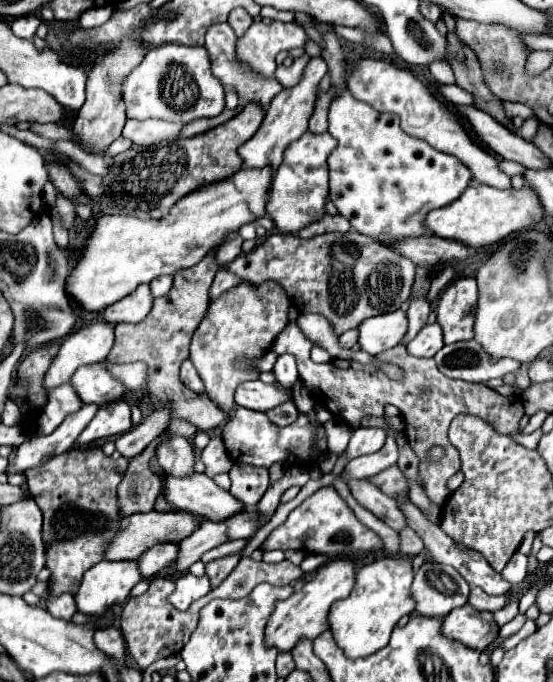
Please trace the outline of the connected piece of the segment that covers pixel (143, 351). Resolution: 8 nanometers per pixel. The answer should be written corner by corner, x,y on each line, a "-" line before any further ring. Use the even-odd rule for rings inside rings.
214,254
204,256
194,268
186,268
182,272
174,274
174,284
170,292
158,300
154,300
154,306
150,314
138,322
138,324
116,324
116,344
108,356
110,362
144,362
148,364
148,396
150,402
158,408
168,404
172,410
172,420
186,420
192,426
196,426
200,432
208,432
222,424
222,414
218,414
218,408
210,402
206,394
190,392
180,380
178,370
180,364
188,358
190,338
198,324
202,322
210,296
208,290
212,286
214,274
218,272
218,264
214,262

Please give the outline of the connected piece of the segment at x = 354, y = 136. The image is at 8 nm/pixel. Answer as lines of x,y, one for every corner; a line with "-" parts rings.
322,26
322,58
328,64
328,72
332,78
332,88
340,88
338,96
330,104
328,112
328,132
338,142
336,148
328,156
328,168
330,168
330,198
336,204
338,212
352,224
354,230
360,234
374,236
420,236
430,234
426,228
422,228
422,216
434,208
442,208
450,204
450,200
456,200
472,180
470,170
452,154
438,152
424,140
412,138
402,132
400,120
394,114
382,114
370,108
366,102
360,102
352,96
348,84
346,84
346,58
342,44
336,36
336,32
330,26

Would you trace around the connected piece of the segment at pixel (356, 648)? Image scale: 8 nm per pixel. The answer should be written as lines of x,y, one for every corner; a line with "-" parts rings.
380,558
362,566
356,574
354,590
348,598
336,600
330,608
328,620
330,630
338,646
344,648
346,656
360,658
384,648
390,640
390,632
396,622
414,612
414,598
410,594
410,584
414,580
414,568
410,558

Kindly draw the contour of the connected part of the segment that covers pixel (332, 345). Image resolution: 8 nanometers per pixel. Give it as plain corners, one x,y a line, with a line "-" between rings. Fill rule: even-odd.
300,314
296,318
296,324
300,326
300,330
306,334
306,338
310,338
314,344
318,344
320,348
328,350
332,358
352,358
364,364
372,364
374,356
370,354
362,354
362,352
352,352
352,350
344,350
338,346
338,336
334,336
330,322
324,316
318,314

